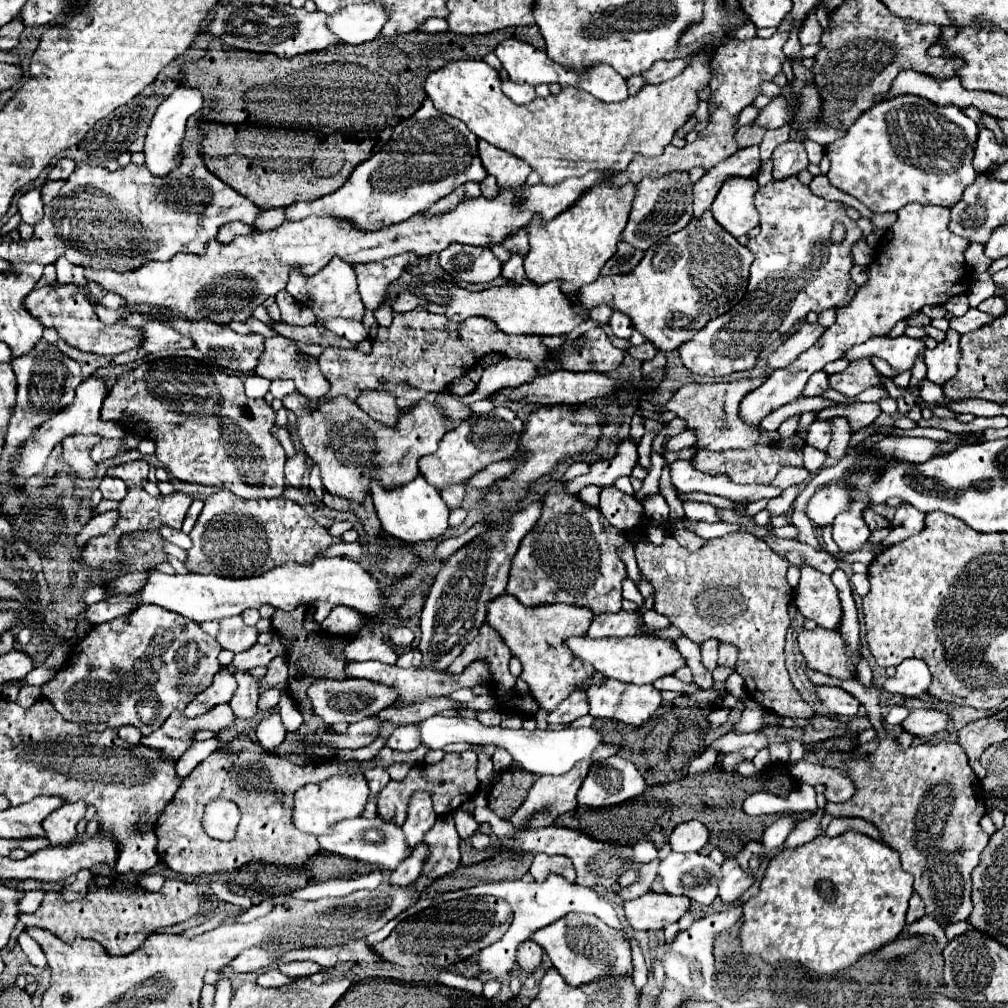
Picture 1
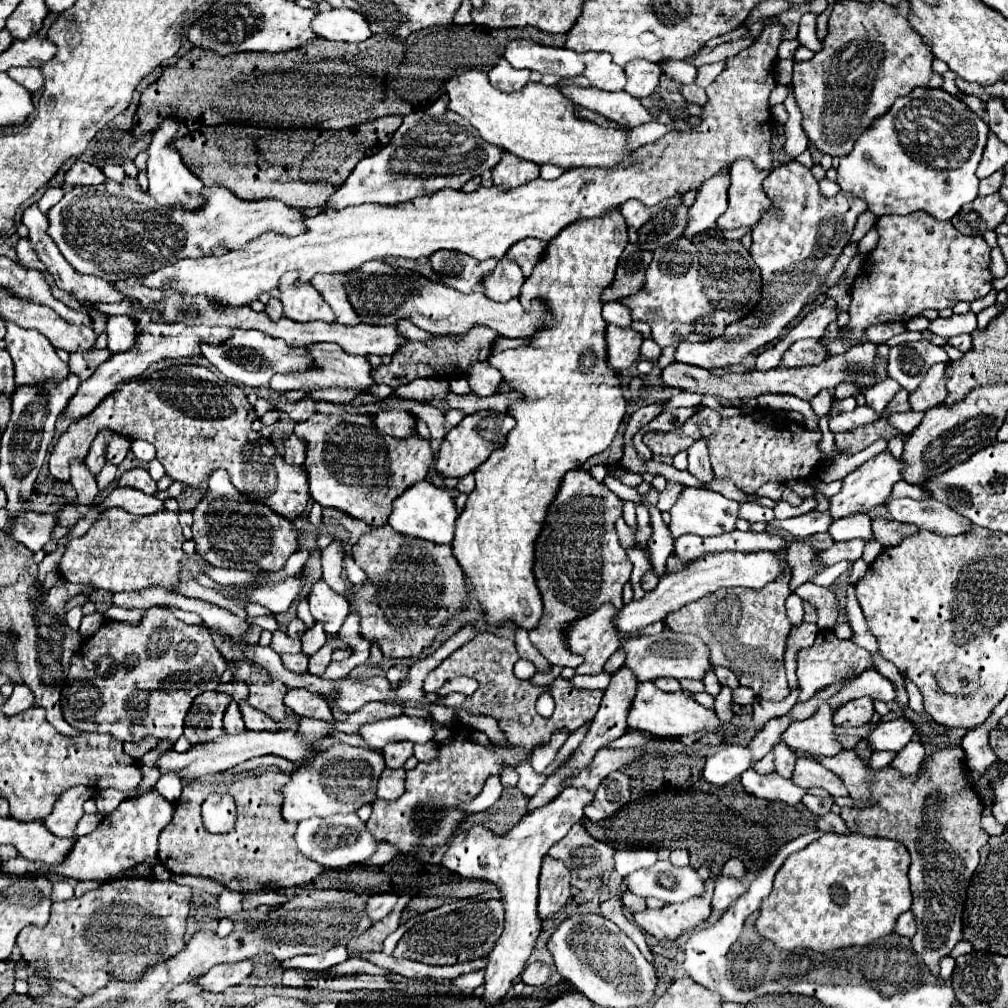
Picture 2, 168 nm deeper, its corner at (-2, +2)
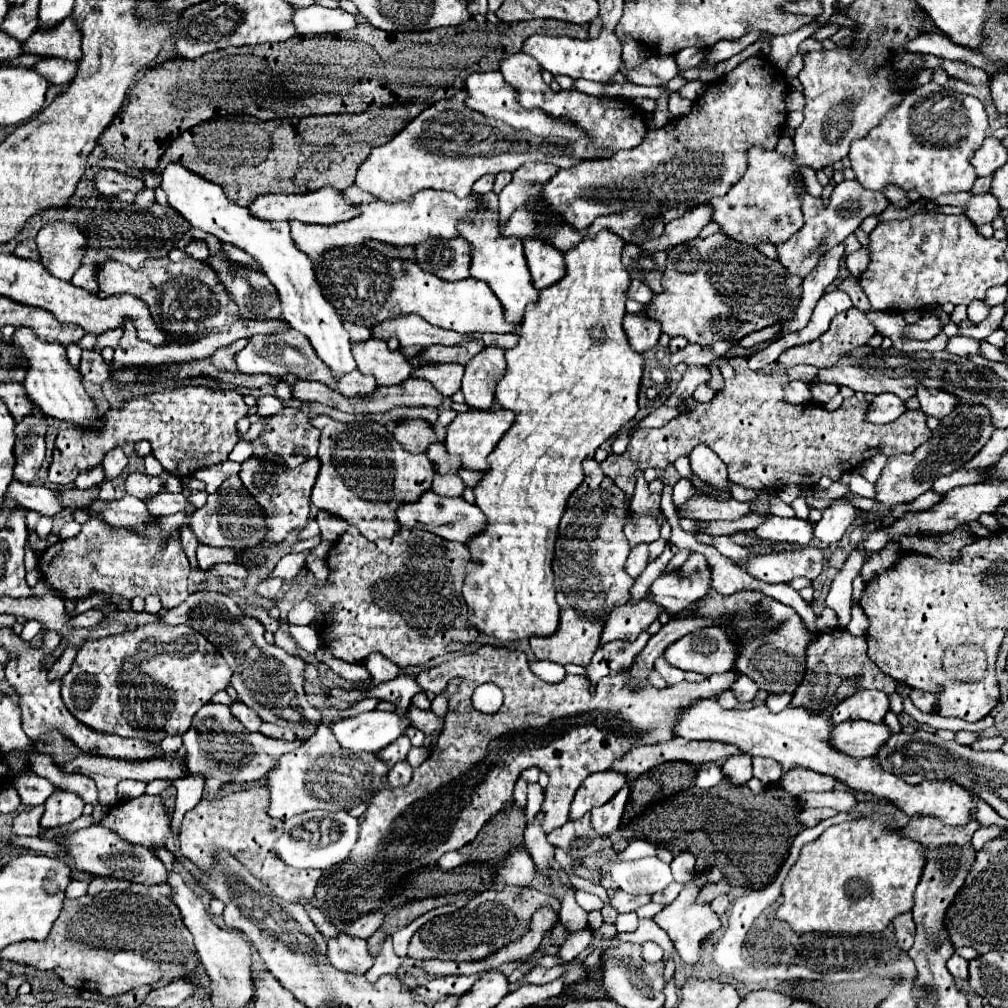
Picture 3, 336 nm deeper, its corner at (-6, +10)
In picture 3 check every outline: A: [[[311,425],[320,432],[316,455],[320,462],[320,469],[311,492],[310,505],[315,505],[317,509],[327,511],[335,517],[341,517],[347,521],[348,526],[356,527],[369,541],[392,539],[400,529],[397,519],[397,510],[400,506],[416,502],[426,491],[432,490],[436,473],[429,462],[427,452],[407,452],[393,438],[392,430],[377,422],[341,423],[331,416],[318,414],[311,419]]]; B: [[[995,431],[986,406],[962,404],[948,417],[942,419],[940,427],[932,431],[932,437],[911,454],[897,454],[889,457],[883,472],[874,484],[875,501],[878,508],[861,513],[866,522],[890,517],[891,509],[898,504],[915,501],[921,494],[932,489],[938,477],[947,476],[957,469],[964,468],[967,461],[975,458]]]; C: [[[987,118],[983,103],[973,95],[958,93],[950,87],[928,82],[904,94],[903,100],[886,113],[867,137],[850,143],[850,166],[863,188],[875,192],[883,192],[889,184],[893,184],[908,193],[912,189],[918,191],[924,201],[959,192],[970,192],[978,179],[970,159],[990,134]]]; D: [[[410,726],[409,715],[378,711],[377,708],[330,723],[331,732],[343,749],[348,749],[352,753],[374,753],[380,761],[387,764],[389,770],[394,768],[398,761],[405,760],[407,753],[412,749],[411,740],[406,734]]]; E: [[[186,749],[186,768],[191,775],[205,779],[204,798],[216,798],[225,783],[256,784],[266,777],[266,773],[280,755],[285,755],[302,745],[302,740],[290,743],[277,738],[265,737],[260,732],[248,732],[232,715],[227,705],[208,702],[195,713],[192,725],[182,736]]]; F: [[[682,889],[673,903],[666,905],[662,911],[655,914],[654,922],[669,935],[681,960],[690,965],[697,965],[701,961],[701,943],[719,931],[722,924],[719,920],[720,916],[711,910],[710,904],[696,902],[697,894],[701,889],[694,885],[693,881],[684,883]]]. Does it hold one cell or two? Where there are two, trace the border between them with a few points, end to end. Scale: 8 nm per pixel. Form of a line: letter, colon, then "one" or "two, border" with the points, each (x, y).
A: one
B: one
C: one
D: two, border (405, 734), (392, 740), (385, 747), (374, 753)
E: one
F: one

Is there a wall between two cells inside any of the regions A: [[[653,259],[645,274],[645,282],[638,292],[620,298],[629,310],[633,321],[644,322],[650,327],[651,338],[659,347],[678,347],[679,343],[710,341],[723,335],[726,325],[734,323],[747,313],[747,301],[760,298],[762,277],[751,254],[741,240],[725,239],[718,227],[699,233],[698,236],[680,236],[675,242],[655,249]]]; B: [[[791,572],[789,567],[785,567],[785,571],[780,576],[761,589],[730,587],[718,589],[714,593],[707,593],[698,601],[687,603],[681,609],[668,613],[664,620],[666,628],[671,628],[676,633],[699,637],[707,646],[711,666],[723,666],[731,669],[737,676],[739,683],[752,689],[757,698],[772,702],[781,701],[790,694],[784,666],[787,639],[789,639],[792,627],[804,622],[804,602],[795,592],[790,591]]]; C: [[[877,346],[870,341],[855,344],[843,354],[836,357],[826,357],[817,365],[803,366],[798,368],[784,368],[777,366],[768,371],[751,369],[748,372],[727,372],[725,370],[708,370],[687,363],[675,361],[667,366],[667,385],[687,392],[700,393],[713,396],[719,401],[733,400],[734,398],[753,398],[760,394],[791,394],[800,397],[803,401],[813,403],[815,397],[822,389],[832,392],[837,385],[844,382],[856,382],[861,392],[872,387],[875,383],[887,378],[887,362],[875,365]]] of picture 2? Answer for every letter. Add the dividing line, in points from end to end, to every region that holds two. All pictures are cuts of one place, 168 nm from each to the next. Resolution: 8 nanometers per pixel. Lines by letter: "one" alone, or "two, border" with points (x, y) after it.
A: one
B: two, border (791, 592), (784, 601), (784, 607), (785, 616), (792, 626)
C: one

